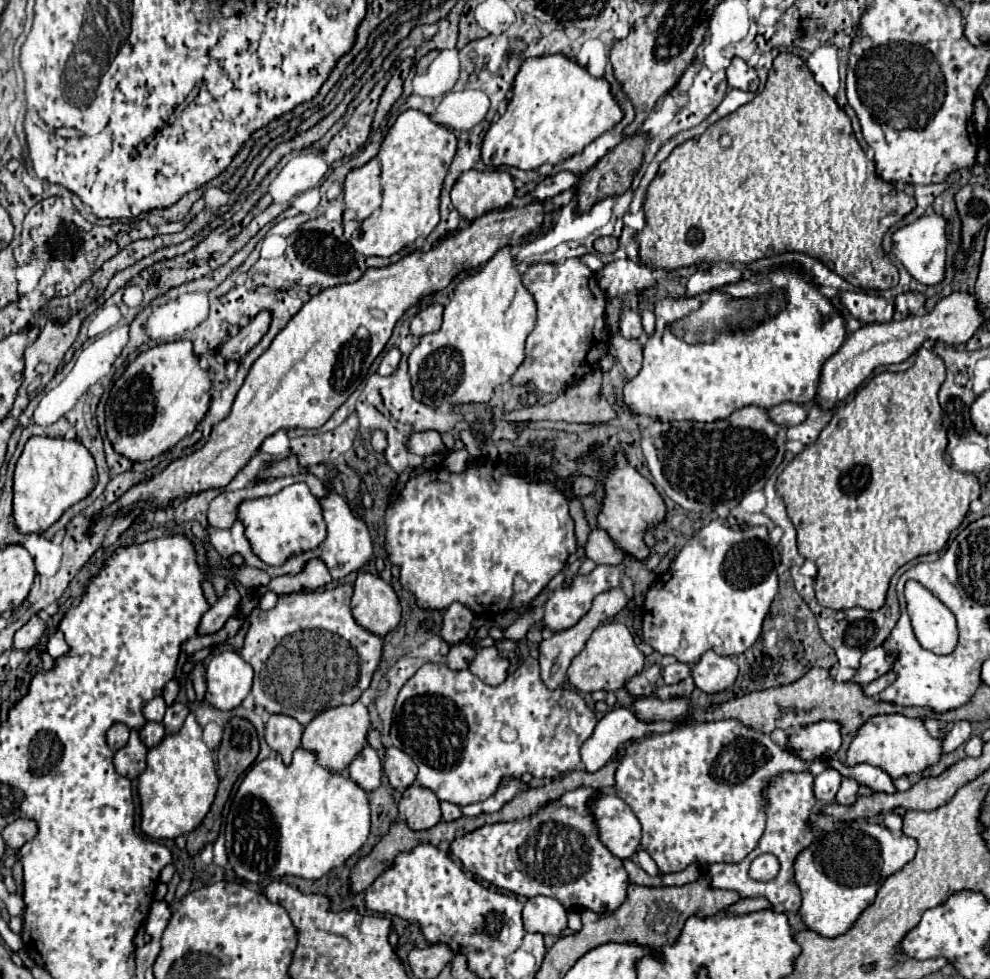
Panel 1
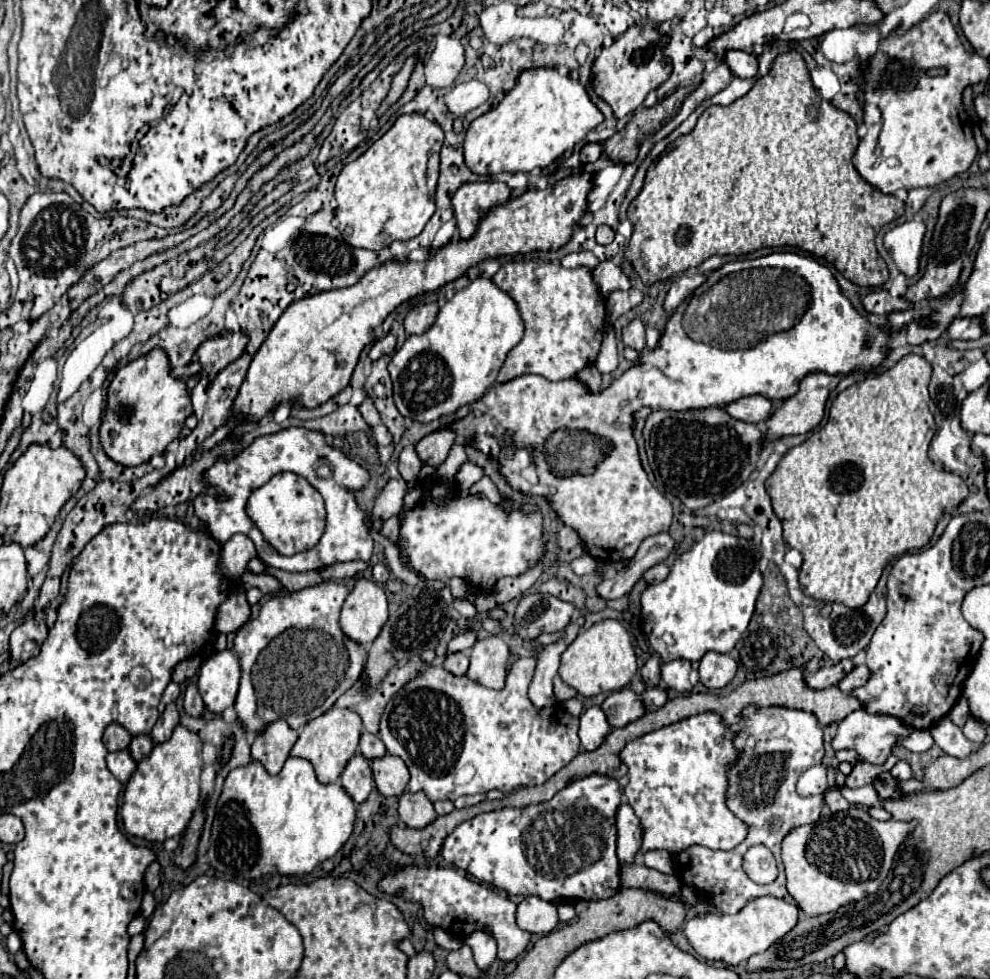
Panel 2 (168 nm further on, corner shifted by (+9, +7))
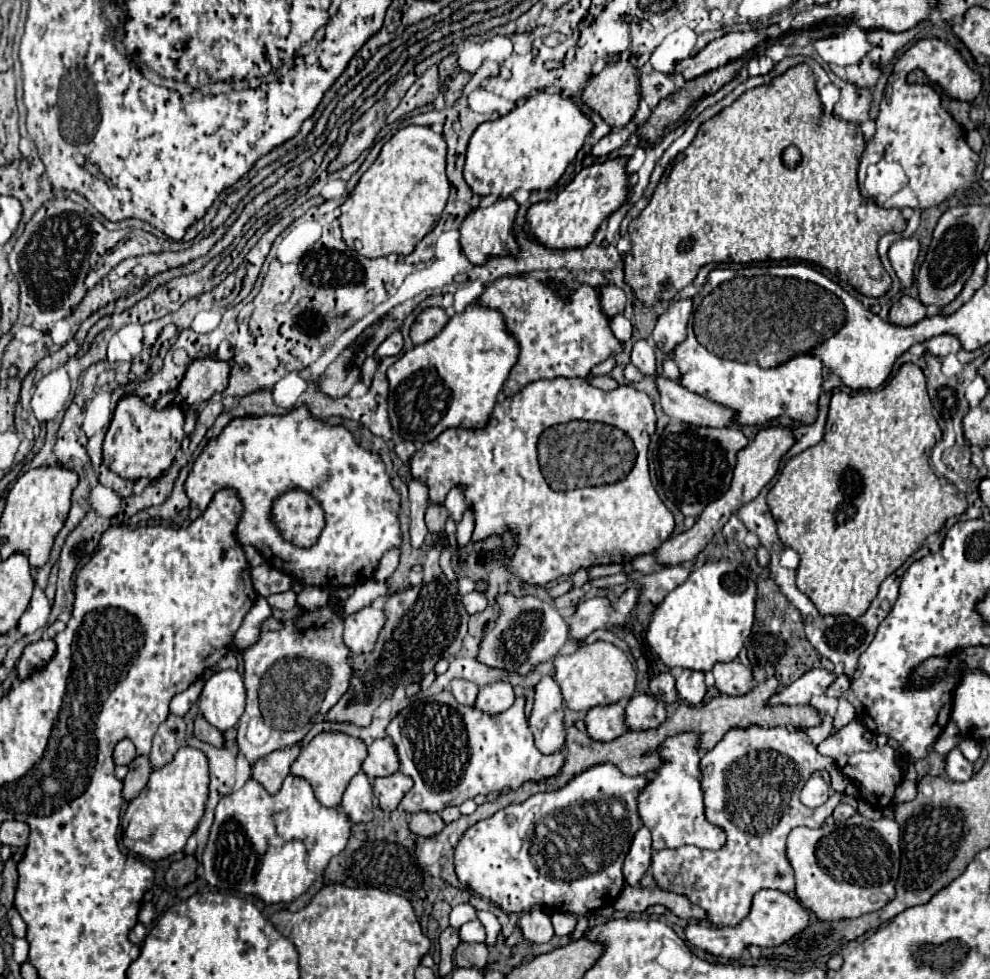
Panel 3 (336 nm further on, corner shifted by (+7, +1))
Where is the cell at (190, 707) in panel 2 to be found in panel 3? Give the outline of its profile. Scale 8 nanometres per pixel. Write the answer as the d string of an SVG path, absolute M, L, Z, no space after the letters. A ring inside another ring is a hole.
M201 715L195 719L195 737L197 737L199 741L205 741L205 743L213 745L213 747L225 747L223 733L221 733L217 727L209 725L209 723L205 721L205 717L201 717Z

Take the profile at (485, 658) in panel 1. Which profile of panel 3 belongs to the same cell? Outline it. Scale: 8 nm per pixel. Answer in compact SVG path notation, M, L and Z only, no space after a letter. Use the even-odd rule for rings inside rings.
M497 681L493 685L487 685L479 691L477 697L477 709L487 713L487 715L499 715L503 711L507 711L515 701L515 693L513 687L505 681Z

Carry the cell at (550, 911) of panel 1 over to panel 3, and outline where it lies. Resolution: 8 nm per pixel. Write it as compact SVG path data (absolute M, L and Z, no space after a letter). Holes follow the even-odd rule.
M531 909L523 913L519 927L523 931L523 937L531 943L547 943L553 937L551 919L543 909Z

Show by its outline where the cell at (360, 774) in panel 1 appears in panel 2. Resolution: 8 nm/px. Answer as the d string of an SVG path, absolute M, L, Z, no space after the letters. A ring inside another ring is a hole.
M355 753L341 773L339 783L345 787L355 803L363 803L373 789L373 771L369 761L361 753Z

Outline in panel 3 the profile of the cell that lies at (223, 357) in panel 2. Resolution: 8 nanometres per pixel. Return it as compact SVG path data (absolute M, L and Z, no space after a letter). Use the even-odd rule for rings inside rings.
M195 359L179 383L173 403L183 409L197 411L203 401L211 399L215 393L221 393L227 387L227 379L229 363L215 359Z

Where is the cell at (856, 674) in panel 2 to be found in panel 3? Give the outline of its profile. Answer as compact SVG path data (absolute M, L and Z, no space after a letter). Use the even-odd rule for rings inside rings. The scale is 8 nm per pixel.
M837 675L835 681L833 681L833 683L829 685L829 689L827 689L827 695L829 695L829 697L843 697L843 695L849 691L849 685L851 685L849 677Z

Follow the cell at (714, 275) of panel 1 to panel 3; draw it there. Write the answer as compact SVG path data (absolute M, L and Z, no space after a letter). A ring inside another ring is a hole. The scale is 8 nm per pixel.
M685 299L685 301L675 301L665 311L665 315L659 317L651 337L663 353L671 353L679 343L687 339L687 323L689 323L691 311L693 311L691 299Z

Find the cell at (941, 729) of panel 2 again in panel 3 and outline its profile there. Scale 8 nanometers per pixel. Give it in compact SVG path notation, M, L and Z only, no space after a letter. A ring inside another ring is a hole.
M951 749L945 757L945 773L951 781L967 781L973 775L973 763L969 763L959 749Z

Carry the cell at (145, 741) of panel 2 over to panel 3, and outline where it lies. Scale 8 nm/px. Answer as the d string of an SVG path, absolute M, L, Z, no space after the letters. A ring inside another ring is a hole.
M139 755L133 759L133 763L129 765L129 773L123 781L123 799L131 801L133 797L137 797L141 793L141 789L147 785L151 775L151 765L149 765L149 757Z

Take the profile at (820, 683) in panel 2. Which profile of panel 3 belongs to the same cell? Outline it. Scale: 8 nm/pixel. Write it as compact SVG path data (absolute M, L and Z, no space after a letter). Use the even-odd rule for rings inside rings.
M811 669L791 685L777 691L769 699L769 705L795 705L795 707L807 705L813 695L823 695L825 689L831 685L831 681L833 681L833 675L829 671Z

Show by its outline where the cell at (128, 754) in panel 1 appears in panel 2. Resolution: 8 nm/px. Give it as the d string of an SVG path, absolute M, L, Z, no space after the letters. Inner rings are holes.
M123 749L123 751L115 751L115 753L107 755L107 767L121 783L127 783L127 779L131 777L131 771L135 771L137 763L131 757L131 753L127 749Z

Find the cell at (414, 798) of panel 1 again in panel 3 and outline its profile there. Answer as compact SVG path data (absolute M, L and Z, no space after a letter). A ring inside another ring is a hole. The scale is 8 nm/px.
M415 813L411 817L411 823L409 823L411 831L417 835L417 837L433 837L437 833L441 833L441 829L445 827L443 819L437 815L437 813Z

